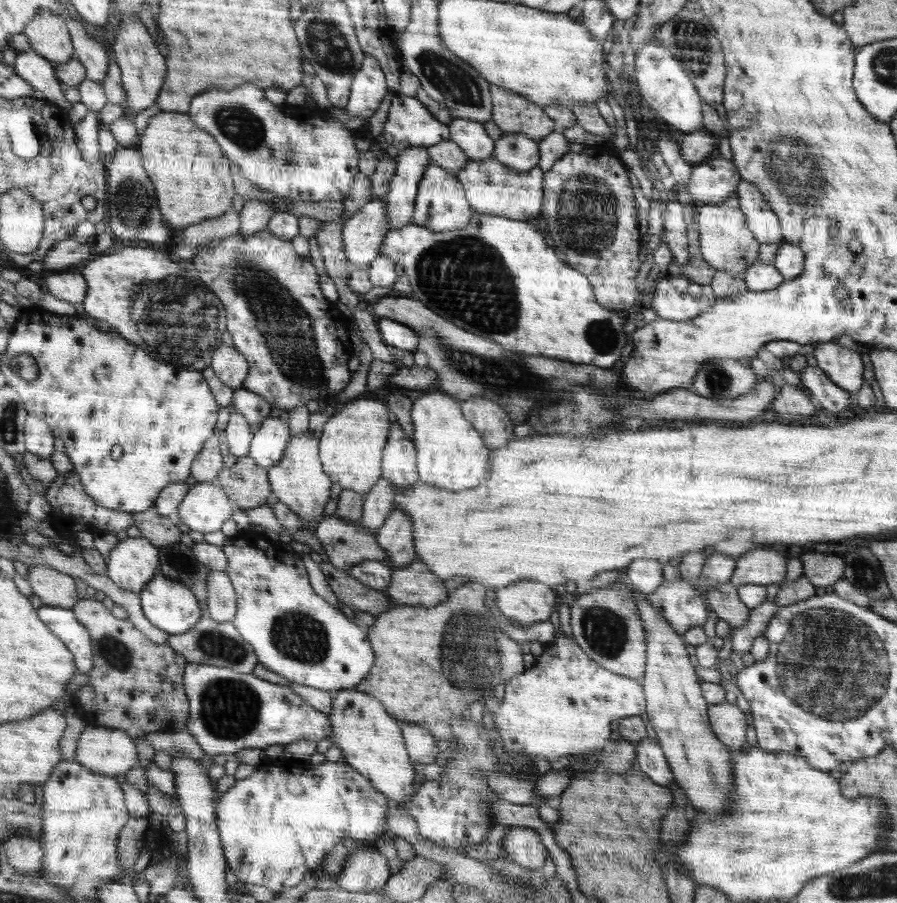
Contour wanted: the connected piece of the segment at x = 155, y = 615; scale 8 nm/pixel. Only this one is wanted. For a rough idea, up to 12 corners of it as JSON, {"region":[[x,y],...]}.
{"region":[[161,572],[141,596],[146,616],[171,635],[204,614],[190,586]]}

